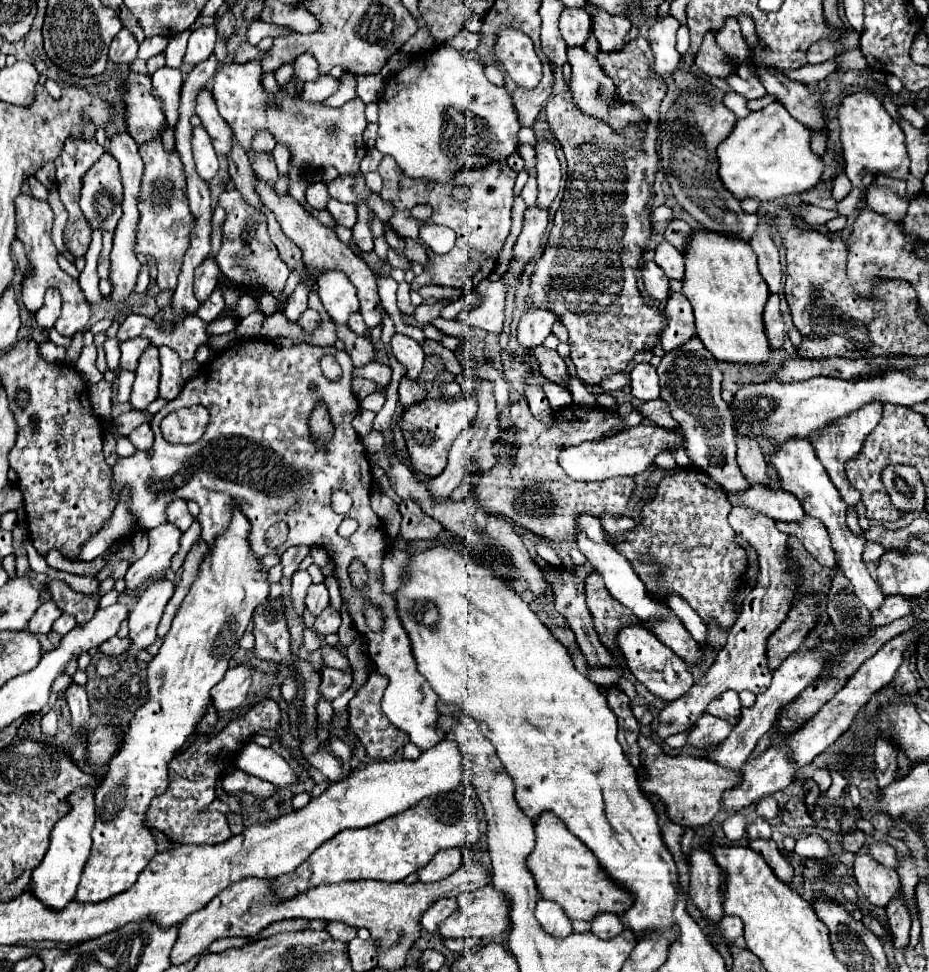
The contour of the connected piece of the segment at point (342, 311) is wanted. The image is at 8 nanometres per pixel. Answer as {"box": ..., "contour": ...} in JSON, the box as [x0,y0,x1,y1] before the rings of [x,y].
{"box":[318,271,358,325],"contour":[[[326,271],[318,283],[318,295],[324,309],[338,325],[344,325],[350,313],[358,311],[356,287],[342,271]]]}

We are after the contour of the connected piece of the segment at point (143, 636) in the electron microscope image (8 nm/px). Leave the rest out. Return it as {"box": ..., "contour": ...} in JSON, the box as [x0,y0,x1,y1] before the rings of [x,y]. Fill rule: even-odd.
{"box":[128,577,174,659],"contour":[[[166,577],[152,579],[152,583],[146,585],[136,607],[128,615],[130,637],[134,641],[132,647],[128,649],[130,659],[136,659],[138,651],[150,647],[156,641],[156,627],[172,593],[174,593],[174,585]]]}

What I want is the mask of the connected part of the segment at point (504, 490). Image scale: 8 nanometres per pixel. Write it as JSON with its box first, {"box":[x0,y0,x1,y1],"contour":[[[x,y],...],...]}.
{"box":[476,399,634,543],"contour":[[[524,399],[510,405],[510,415],[512,421],[522,421],[522,425],[516,425],[508,431],[510,443],[502,443],[500,449],[508,451],[516,447],[514,451],[518,455],[516,463],[506,459],[478,477],[476,497],[486,511],[494,515],[506,515],[534,535],[540,533],[540,539],[556,543],[576,543],[574,521],[580,513],[590,513],[594,517],[598,517],[602,511],[624,515],[624,507],[628,505],[630,493],[634,489],[632,477],[612,477],[598,483],[582,483],[568,479],[568,475],[558,465],[558,453],[564,447],[580,445],[590,439],[602,439],[602,435],[612,427],[624,427],[620,415],[600,407],[584,411],[578,405],[568,405],[556,413],[556,425],[544,427],[532,417]]]}

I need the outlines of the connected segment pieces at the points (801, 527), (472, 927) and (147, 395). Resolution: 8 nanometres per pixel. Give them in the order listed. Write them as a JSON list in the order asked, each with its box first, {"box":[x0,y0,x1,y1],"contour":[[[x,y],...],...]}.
[{"box":[776,517,836,567],"contour":[[[802,517],[798,521],[776,521],[782,533],[794,535],[800,539],[804,549],[824,567],[836,567],[834,551],[830,547],[830,537],[826,527],[812,517]]]},{"box":[438,885,508,937],"contour":[[[492,885],[458,897],[460,909],[438,929],[438,937],[498,937],[508,929],[508,899]]]},{"box":[130,345,160,411],"contour":[[[150,345],[134,371],[134,387],[130,403],[134,409],[144,411],[156,397],[158,397],[158,381],[160,381],[160,361],[158,361],[158,347]]]}]

